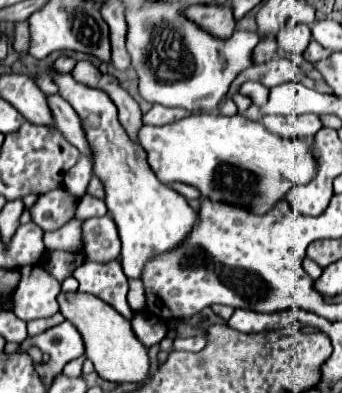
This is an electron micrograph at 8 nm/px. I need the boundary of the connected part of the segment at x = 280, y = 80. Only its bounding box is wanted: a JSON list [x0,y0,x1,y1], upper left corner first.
[226,58,316,98]

